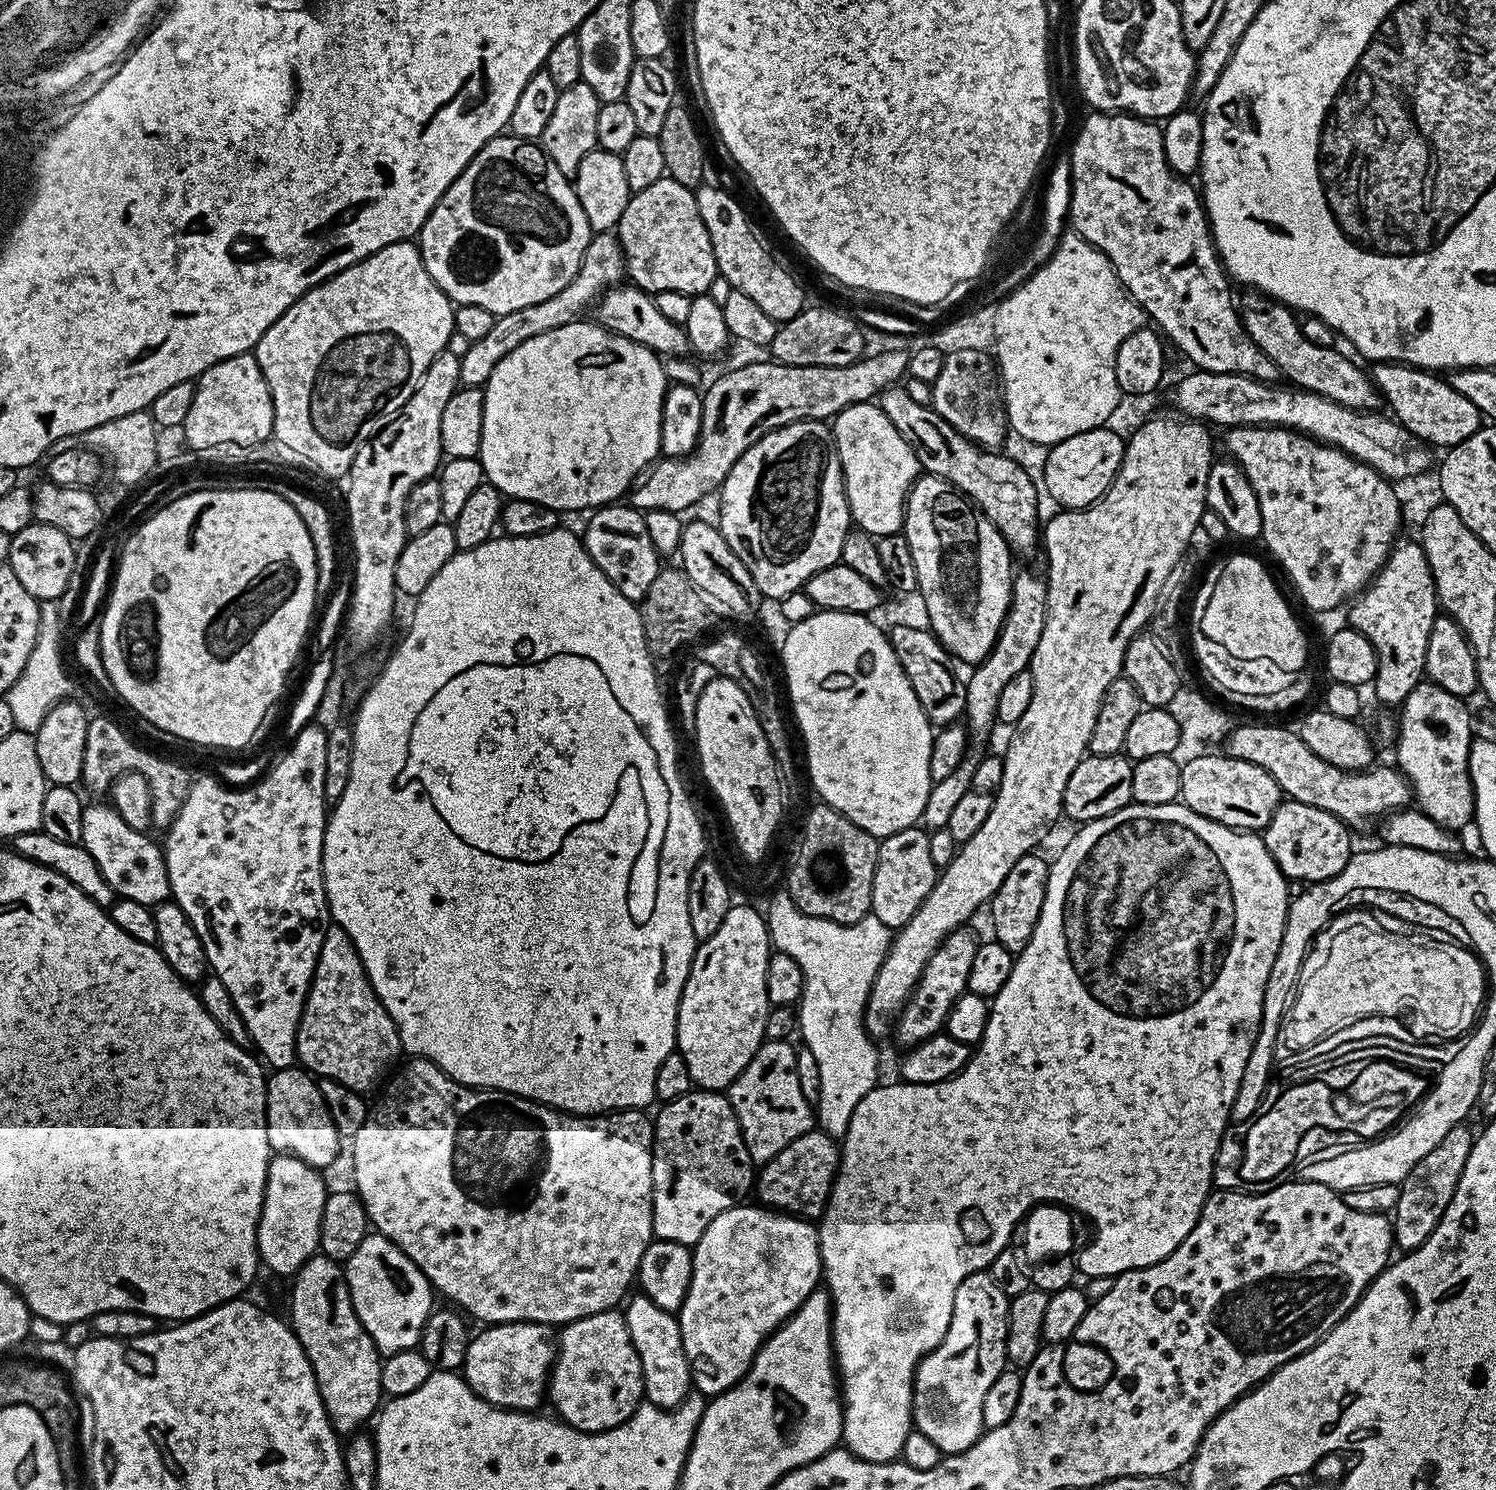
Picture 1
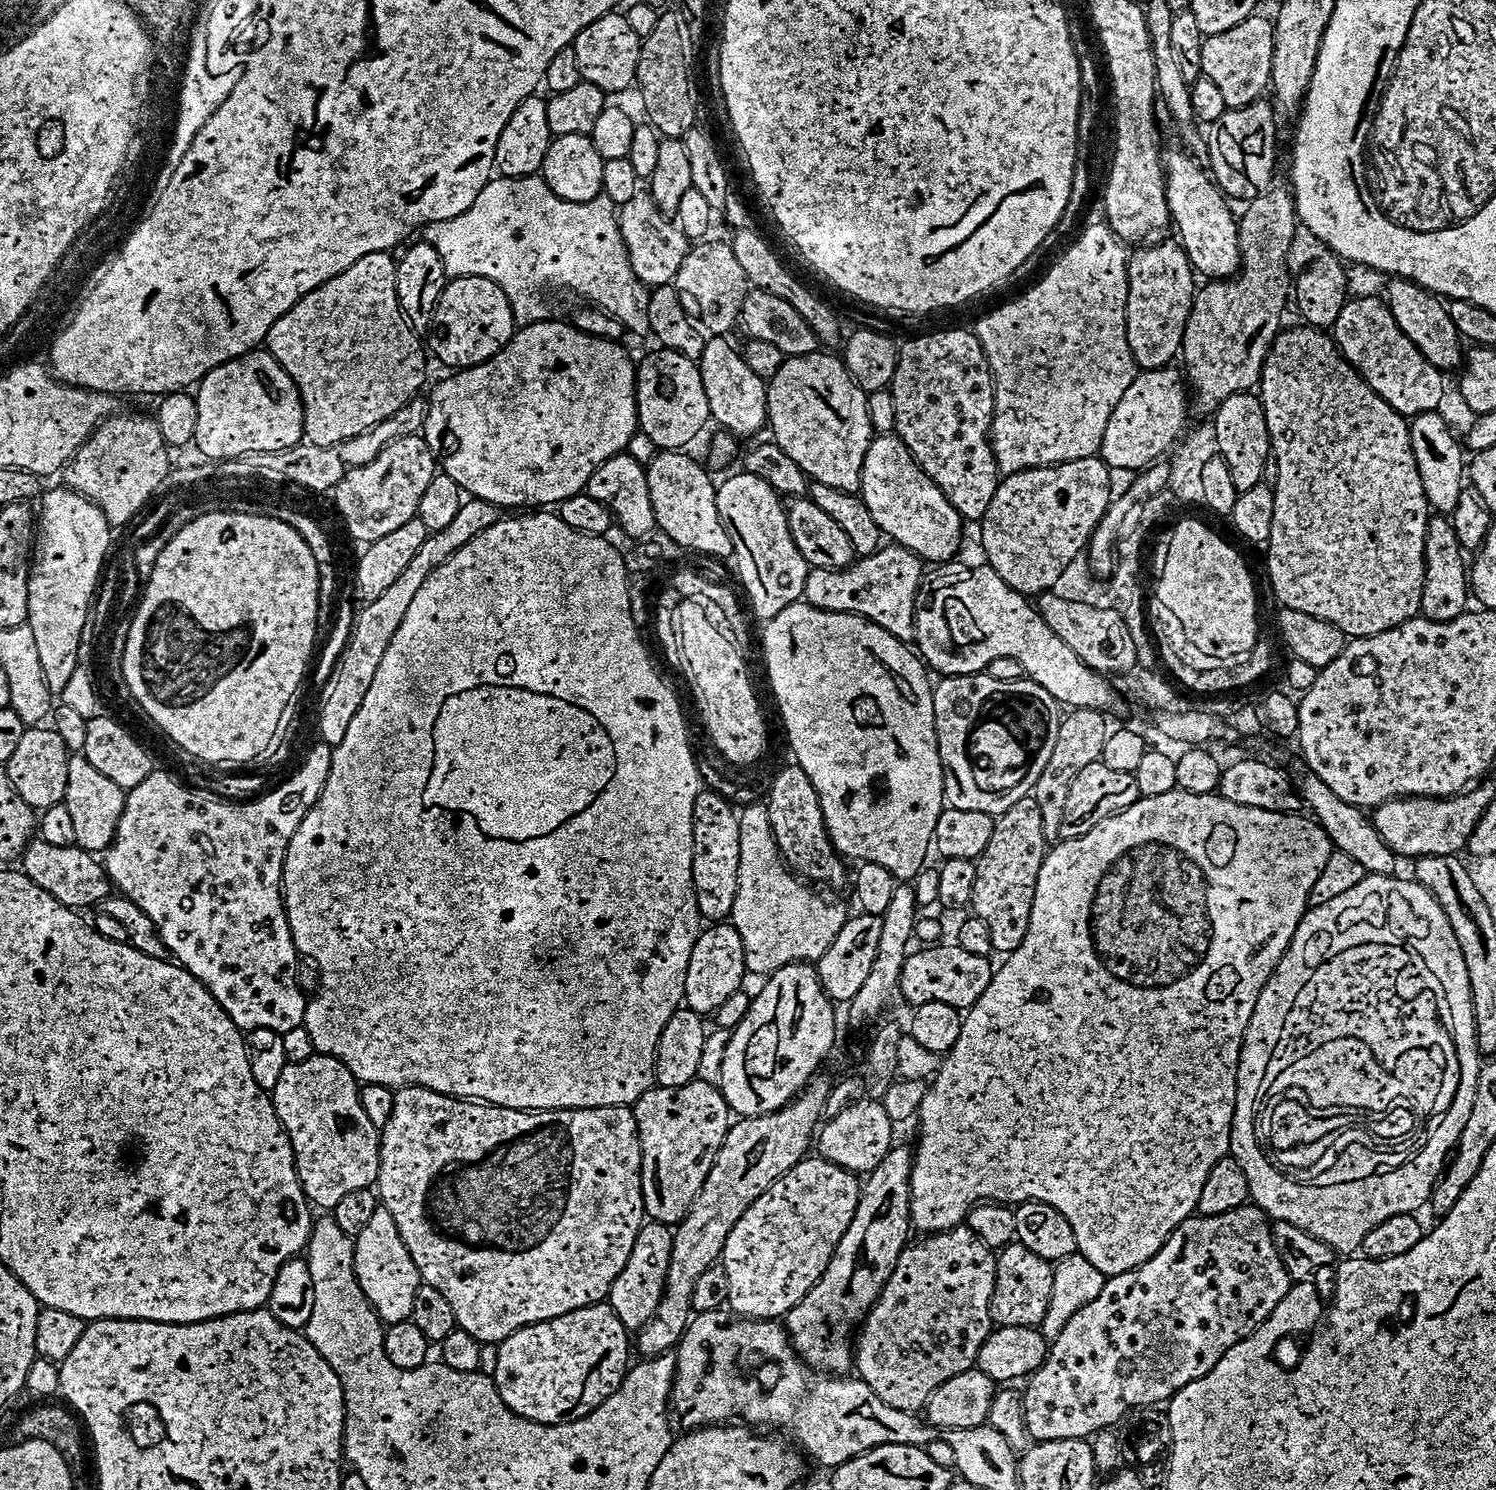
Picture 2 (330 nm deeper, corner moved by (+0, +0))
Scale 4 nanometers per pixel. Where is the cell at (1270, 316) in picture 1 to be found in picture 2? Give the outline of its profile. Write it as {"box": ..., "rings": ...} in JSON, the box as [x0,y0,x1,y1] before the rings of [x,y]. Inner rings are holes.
{"box":[1163,151,1240,278],"rings":[[[1187,151],[1172,152],[1163,157],[1164,193],[1171,223],[1180,231],[1179,243],[1188,261],[1204,278],[1231,278],[1240,267],[1240,234],[1238,220],[1232,216],[1229,197],[1220,191],[1211,175],[1200,169],[1197,157]]]}

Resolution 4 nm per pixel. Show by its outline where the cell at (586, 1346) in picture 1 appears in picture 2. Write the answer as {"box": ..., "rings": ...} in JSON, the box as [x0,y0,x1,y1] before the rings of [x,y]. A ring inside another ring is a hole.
{"box":[490,1302,630,1424],"rings":[[[601,1302],[514,1330],[514,1334],[500,1341],[495,1349],[496,1365],[490,1369],[490,1375],[502,1402],[506,1402],[514,1414],[533,1420],[535,1424],[565,1424],[589,1416],[616,1392],[630,1367],[628,1348],[630,1352],[629,1329],[624,1327],[607,1302]]]}

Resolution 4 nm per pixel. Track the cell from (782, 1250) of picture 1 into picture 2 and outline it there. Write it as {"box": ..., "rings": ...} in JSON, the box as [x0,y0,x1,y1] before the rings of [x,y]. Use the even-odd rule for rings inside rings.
{"box":[722,1154,861,1320],"rings":[[[819,1154],[805,1155],[793,1168],[786,1170],[786,1174],[778,1177],[751,1204],[746,1214],[734,1222],[734,1230],[730,1230],[724,1243],[722,1263],[730,1286],[727,1307],[737,1317],[749,1320],[787,1317],[789,1310],[814,1287],[826,1270],[842,1234],[846,1234],[846,1226],[850,1226],[850,1218],[854,1218],[861,1187],[857,1173],[847,1172]]]}

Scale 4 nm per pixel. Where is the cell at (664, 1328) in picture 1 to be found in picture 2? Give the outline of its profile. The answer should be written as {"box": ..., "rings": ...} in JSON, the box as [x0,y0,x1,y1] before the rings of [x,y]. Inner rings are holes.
{"box":[606,1222,673,1330],"rings":[[[646,1222],[638,1230],[638,1238],[634,1238],[634,1250],[630,1250],[630,1258],[626,1258],[626,1266],[614,1278],[610,1286],[606,1302],[614,1310],[614,1314],[629,1330],[639,1330],[656,1315],[660,1299],[664,1297],[664,1283],[670,1262],[673,1229],[666,1224]]]}

